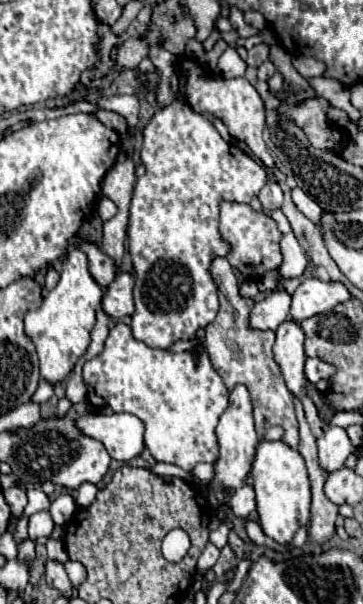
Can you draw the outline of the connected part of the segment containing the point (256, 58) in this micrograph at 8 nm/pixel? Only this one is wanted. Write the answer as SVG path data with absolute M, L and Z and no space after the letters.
M260 43L260 45L256 45L256 47L250 49L246 63L248 63L250 67L258 67L258 65L264 63L266 59L268 59L268 45L266 45L266 43Z

